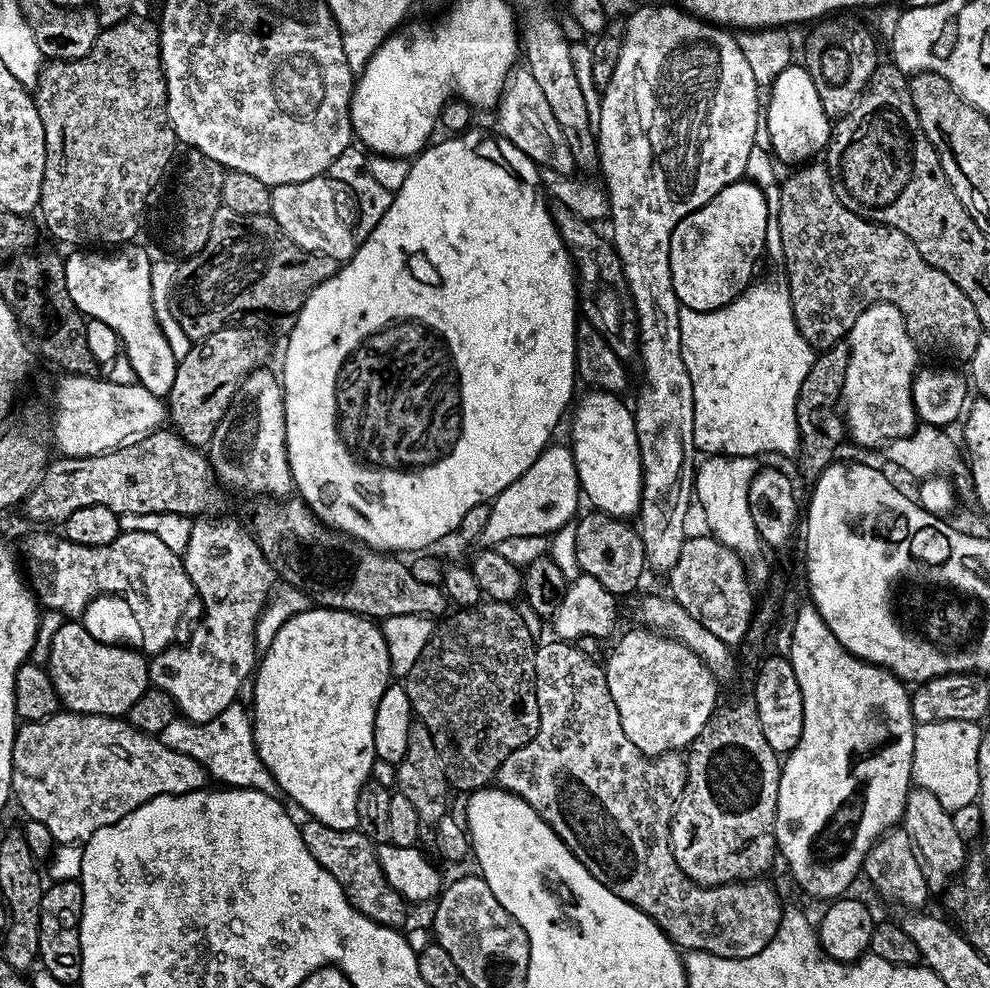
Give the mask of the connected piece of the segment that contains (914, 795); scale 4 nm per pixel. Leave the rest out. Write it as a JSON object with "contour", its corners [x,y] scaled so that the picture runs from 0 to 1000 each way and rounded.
{"contour":[[[922,797],[918,801],[915,808],[915,816],[913,817],[913,828],[911,837],[915,845],[921,849],[921,855],[925,861],[927,872],[931,877],[931,885],[935,885],[935,893],[938,900],[945,899],[957,900],[960,893],[965,892],[967,888],[973,884],[974,871],[976,869],[976,861],[974,862],[974,850],[970,847],[970,842],[966,839],[963,823],[956,820],[956,816],[952,816],[952,812],[947,812],[947,808],[943,808],[943,804],[939,804],[939,800],[931,800]]]}

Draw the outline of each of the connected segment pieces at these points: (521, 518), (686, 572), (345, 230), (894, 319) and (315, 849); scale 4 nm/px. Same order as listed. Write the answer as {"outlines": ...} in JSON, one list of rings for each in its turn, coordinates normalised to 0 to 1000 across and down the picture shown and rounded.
{"outlines":[[[[555,450],[523,485],[496,507],[495,524],[482,543],[482,552],[486,556],[500,556],[520,544],[557,541],[581,525],[587,504],[586,485],[577,454],[573,450]]],[[[718,540],[710,541],[696,541],[692,546],[685,569],[681,569],[674,580],[673,586],[679,594],[678,606],[685,608],[701,626],[705,626],[709,634],[717,638],[717,642],[725,642],[729,650],[737,654],[751,653],[762,618],[757,576],[741,556],[734,555]]],[[[330,177],[318,178],[309,184],[281,186],[275,190],[273,218],[280,229],[310,255],[324,255],[340,265],[351,265],[356,262],[362,250],[362,212],[355,201],[347,202],[346,197],[348,195],[339,183]]],[[[881,308],[863,326],[861,335],[855,341],[858,352],[858,369],[855,371],[855,385],[851,402],[851,420],[856,430],[856,440],[865,444],[873,453],[896,450],[898,445],[906,445],[925,436],[927,422],[921,406],[921,388],[927,376],[925,359],[927,353],[919,342],[913,328],[913,319],[902,308]]],[[[314,828],[308,829],[308,831],[306,831],[303,843],[313,860],[313,864],[317,864],[320,872],[347,898],[352,912],[370,929],[374,929],[383,935],[389,935],[391,939],[403,940],[404,934],[411,929],[414,919],[402,905],[402,901],[398,901],[398,897],[394,897],[394,893],[386,885],[386,877],[380,871],[381,855],[363,840],[337,840],[333,836]]]]}

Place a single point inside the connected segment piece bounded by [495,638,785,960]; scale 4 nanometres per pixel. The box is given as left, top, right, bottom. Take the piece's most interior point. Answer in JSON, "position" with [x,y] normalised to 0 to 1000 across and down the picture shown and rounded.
{"position":[586,782]}

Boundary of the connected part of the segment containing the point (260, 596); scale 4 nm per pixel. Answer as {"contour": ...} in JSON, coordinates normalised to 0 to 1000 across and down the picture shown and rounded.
{"contour":[[[198,524],[194,526],[194,535],[192,536],[192,549],[188,549],[188,557],[184,560],[184,566],[186,568],[186,576],[188,581],[192,585],[197,602],[200,607],[206,610],[206,624],[202,628],[202,633],[194,640],[194,645],[191,646],[190,652],[186,652],[183,656],[179,654],[171,654],[169,656],[163,656],[157,662],[158,665],[153,665],[149,668],[149,691],[155,696],[164,698],[168,702],[172,702],[172,706],[178,713],[178,720],[187,729],[191,729],[193,733],[203,733],[204,731],[212,731],[212,727],[220,727],[220,723],[224,723],[224,719],[228,719],[228,715],[239,712],[242,699],[247,696],[252,691],[253,685],[258,681],[261,675],[261,657],[259,654],[259,632],[263,628],[263,622],[268,613],[270,613],[272,606],[280,594],[281,584],[278,575],[267,564],[267,561],[258,541],[254,537],[251,538],[241,530],[238,526],[214,526],[218,524]]]}

